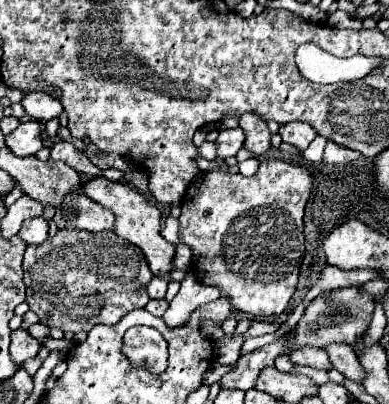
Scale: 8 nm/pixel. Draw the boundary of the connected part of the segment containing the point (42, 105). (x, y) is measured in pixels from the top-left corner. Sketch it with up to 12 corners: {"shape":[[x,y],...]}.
{"shape":[[28,92],[20,102],[36,120],[62,114],[58,98],[46,92]]}

